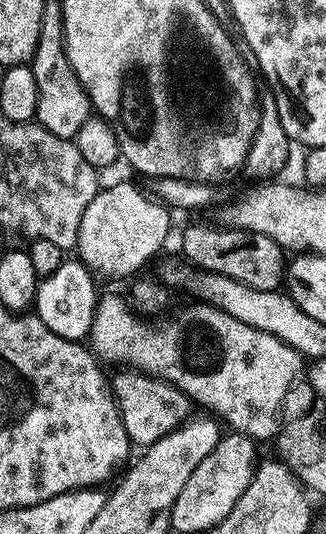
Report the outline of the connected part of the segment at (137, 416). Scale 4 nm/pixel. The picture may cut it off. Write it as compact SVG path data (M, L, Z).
M119 373L113 379L113 394L118 402L119 411L123 415L123 424L127 430L132 444L146 449L152 447L157 441L178 430L188 422L193 404L186 395L182 395L171 383L165 383L161 379L153 379L149 375L138 373Z

